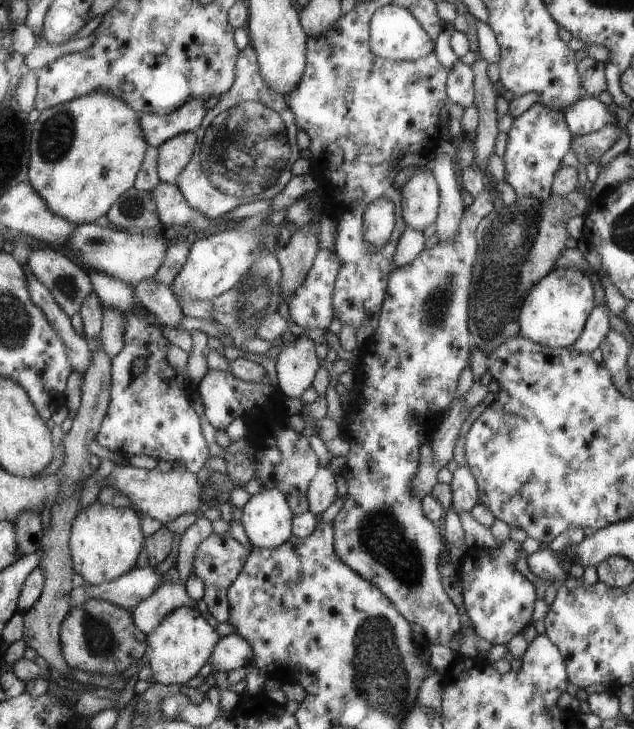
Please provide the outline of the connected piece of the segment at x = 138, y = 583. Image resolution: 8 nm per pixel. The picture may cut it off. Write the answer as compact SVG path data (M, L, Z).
M151 565L134 568L111 582L100 585L84 583L71 591L72 608L84 605L90 598L109 601L132 611L144 598L147 598L161 586L161 573Z

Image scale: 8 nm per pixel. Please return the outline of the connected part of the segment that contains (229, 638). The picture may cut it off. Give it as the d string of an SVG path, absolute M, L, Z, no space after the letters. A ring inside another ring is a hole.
M230 633L216 642L210 660L213 671L228 673L233 669L248 668L253 658L252 647L238 634Z

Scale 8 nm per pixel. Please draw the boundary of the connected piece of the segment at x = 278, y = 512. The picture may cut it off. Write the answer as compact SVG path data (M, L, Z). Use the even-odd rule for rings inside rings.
M262 488L243 506L240 522L255 547L273 549L291 537L291 507L280 490Z

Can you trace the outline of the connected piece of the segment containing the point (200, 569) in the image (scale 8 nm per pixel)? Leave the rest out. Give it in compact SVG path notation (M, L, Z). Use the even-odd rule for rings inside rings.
M213 532L209 533L209 536L204 538L195 549L191 574L196 574L204 584L204 595L200 604L218 623L228 620L228 614L231 611L228 605L227 588L240 574L249 550L250 546L239 544L226 533L217 535Z

